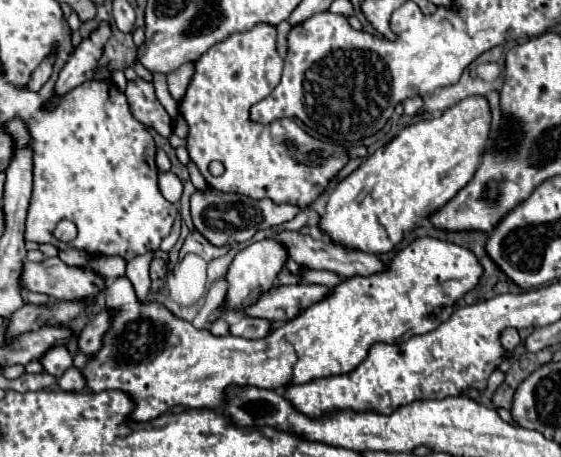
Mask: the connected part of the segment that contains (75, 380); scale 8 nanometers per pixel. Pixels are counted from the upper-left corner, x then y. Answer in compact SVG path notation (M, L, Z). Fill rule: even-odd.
M71 366L61 378L59 378L59 388L67 392L83 392L85 390L85 376L81 368Z

